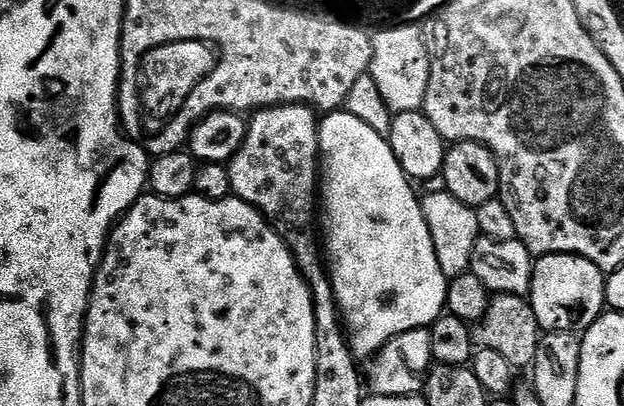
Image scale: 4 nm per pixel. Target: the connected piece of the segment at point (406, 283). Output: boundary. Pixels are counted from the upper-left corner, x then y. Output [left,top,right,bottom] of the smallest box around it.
[319,109,449,361]

